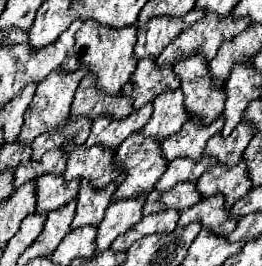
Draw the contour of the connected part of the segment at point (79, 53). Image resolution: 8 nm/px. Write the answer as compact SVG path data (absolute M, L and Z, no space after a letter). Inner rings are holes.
M86 19L76 33L72 55L65 59L62 68L66 71L76 71L78 67L88 67L96 75L98 87L104 93L114 95L124 87L124 83L130 79L130 75L136 67L136 59L134 59L134 51L132 51L134 43L136 43L136 33L138 33L136 23L132 23L128 27L112 29L112 27L100 25L94 19Z

